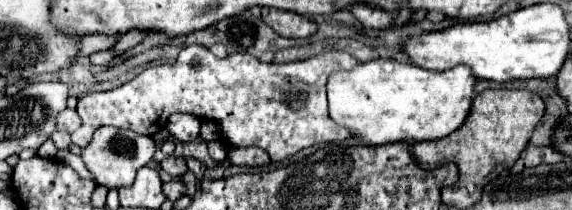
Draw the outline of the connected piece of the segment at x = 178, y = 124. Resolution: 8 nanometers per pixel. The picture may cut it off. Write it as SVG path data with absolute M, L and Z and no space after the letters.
M172 114L168 118L168 130L178 142L192 142L200 136L202 120L190 114Z

